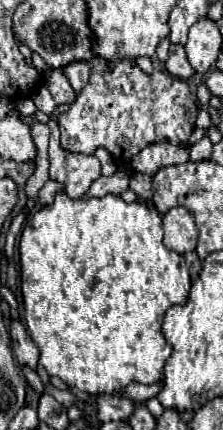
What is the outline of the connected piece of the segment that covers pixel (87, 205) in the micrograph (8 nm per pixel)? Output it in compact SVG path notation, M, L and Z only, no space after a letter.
M63 191L55 195L55 203L51 207L43 207L37 211L31 221L25 225L21 235L21 293L23 293L23 307L25 307L25 325L27 333L31 335L33 343L39 347L39 365L47 369L49 375L59 377L69 387L77 387L81 391L87 391L89 395L101 395L101 393L119 393L129 383L143 383L153 385L161 379L163 367L167 359L173 353L173 347L165 341L161 323L171 305L185 305L191 289L191 277L187 271L187 265L179 253L169 251L163 245L163 223L161 215L157 211L151 211L149 207L141 203L123 203L117 195L105 195L101 199L69 199Z

